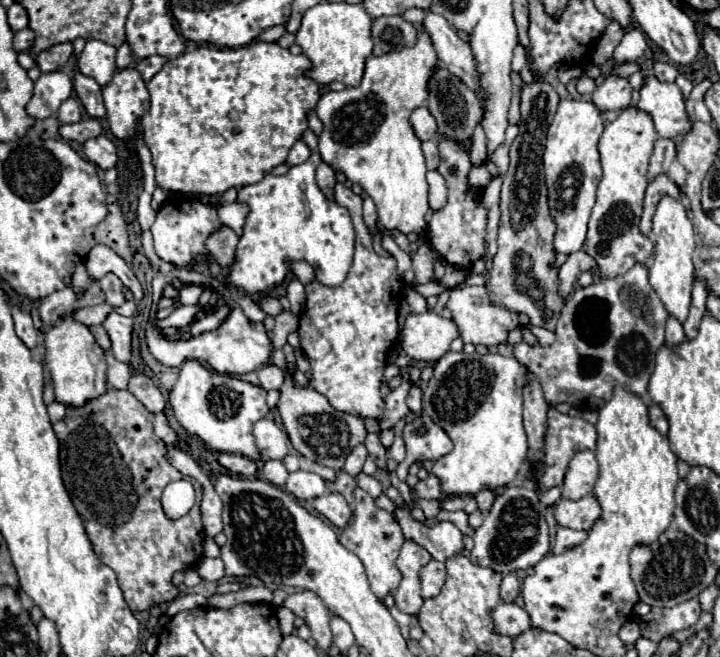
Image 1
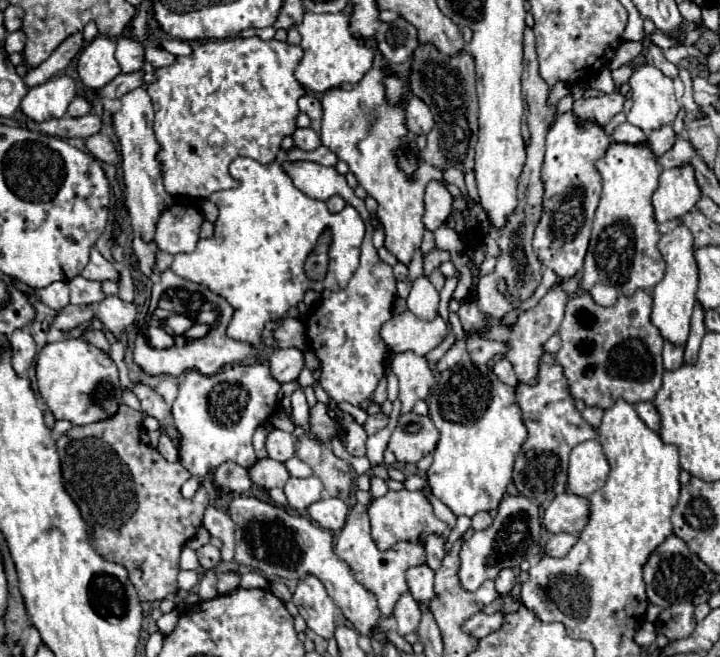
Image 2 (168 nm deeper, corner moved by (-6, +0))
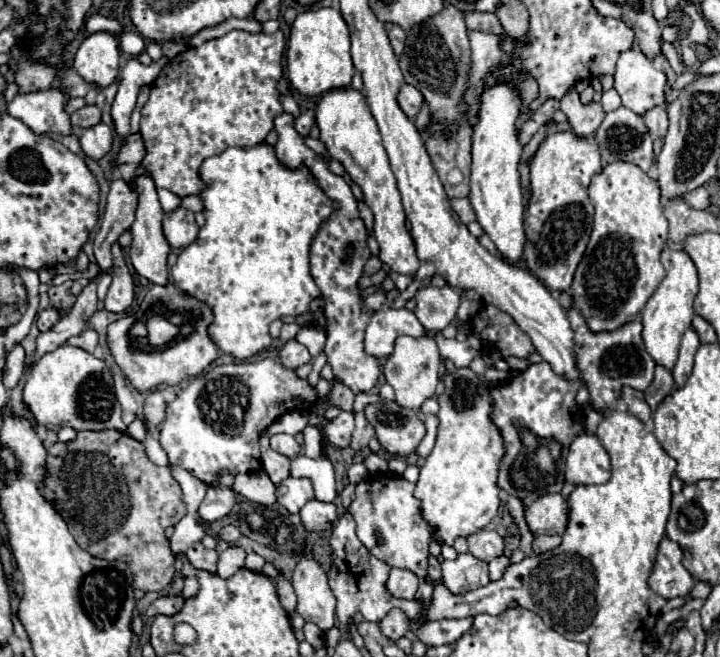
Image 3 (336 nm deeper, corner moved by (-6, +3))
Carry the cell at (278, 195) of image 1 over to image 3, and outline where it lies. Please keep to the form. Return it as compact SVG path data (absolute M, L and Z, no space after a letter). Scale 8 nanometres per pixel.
M266 142L252 148L232 146L222 154L210 156L202 162L198 176L208 186L198 194L204 204L206 224L200 228L196 240L178 254L178 262L170 268L170 274L184 294L210 306L214 320L208 326L208 334L220 354L244 360L272 344L268 332L272 320L284 314L300 316L320 296L310 276L310 244L334 208L306 166L286 168L278 160L274 146Z

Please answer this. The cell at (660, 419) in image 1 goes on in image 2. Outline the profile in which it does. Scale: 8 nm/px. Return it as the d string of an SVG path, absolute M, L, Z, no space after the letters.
M636 403L634 407L636 407L640 419L642 419L652 431L658 433L658 431L660 431L660 413L658 413L658 409L656 409L652 403Z

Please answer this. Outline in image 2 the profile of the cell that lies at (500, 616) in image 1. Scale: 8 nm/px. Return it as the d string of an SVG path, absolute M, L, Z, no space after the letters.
M500 609L500 611L492 613L492 615L488 615L488 613L476 613L474 617L470 617L470 621L466 621L464 629L468 633L472 633L474 637L482 639L482 637L488 637L490 633L498 631L504 623L506 623L506 611Z

